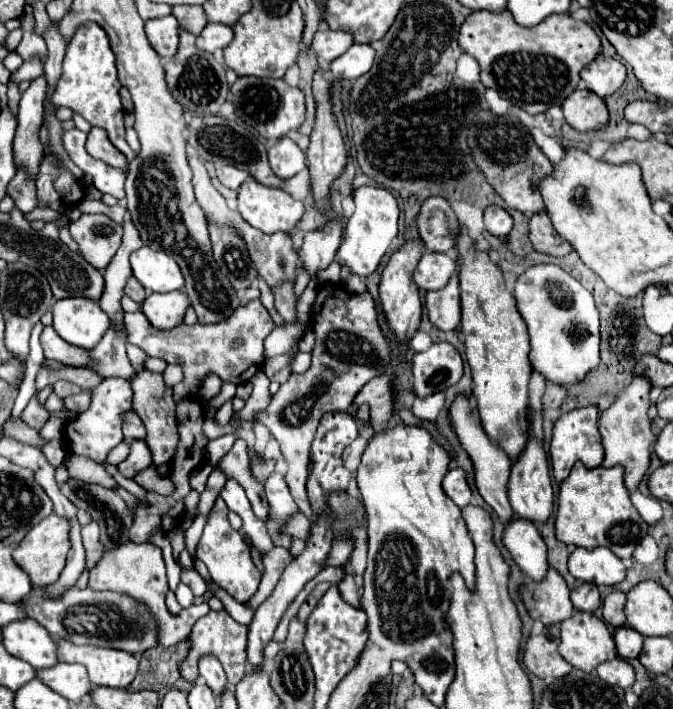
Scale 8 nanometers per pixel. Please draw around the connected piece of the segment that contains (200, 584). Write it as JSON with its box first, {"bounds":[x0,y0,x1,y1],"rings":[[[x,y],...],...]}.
{"bounds":[181,568,205,597],"rings":[[[191,568],[191,570],[187,570],[187,572],[181,572],[181,582],[183,584],[187,584],[191,590],[193,590],[193,594],[195,597],[200,597],[205,594],[205,580]]]}

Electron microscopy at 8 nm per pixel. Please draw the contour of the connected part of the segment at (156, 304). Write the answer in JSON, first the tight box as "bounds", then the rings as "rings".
{"bounds":[141,290,189,330],"rings":[[[173,290],[165,294],[153,292],[145,298],[141,310],[155,328],[171,330],[183,322],[187,304],[189,300],[181,290]]]}

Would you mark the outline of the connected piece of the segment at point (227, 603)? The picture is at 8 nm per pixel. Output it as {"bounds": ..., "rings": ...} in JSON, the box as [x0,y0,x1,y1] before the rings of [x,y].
{"bounds":[213,584,253,626],"rings":[[[213,584],[213,594],[223,602],[225,610],[231,614],[233,620],[237,620],[239,624],[245,624],[245,626],[251,624],[251,620],[253,620],[253,612],[251,612],[249,608],[245,608],[245,606],[239,604],[237,600],[233,600],[227,592],[221,592],[219,586],[215,586],[215,584]]]}

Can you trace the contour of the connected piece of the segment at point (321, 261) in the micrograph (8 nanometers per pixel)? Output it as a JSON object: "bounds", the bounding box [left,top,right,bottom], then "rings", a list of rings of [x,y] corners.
{"bounds":[301,220,341,276],"rings":[[[329,220],[325,224],[325,228],[319,230],[311,230],[305,236],[305,242],[301,246],[301,256],[303,256],[303,266],[315,276],[315,272],[319,268],[327,268],[333,258],[335,252],[341,244],[341,220]]]}

